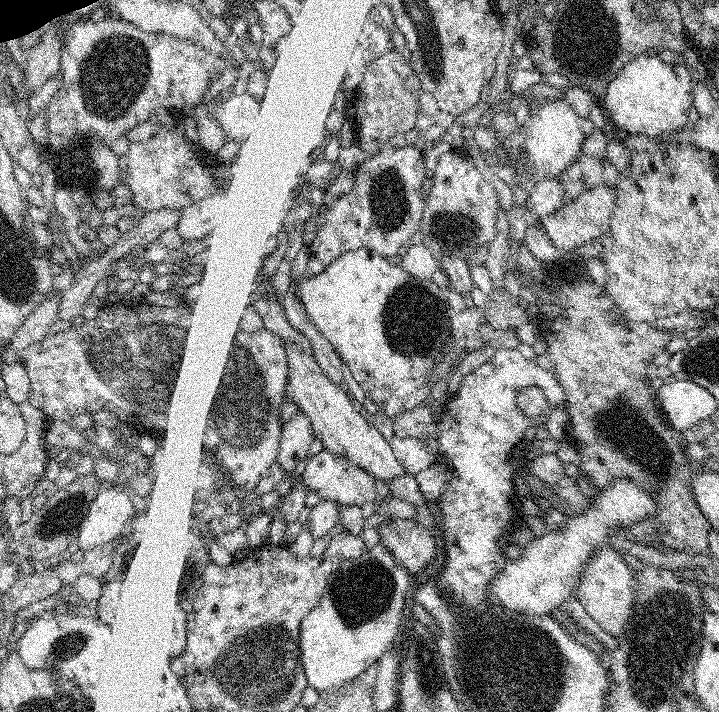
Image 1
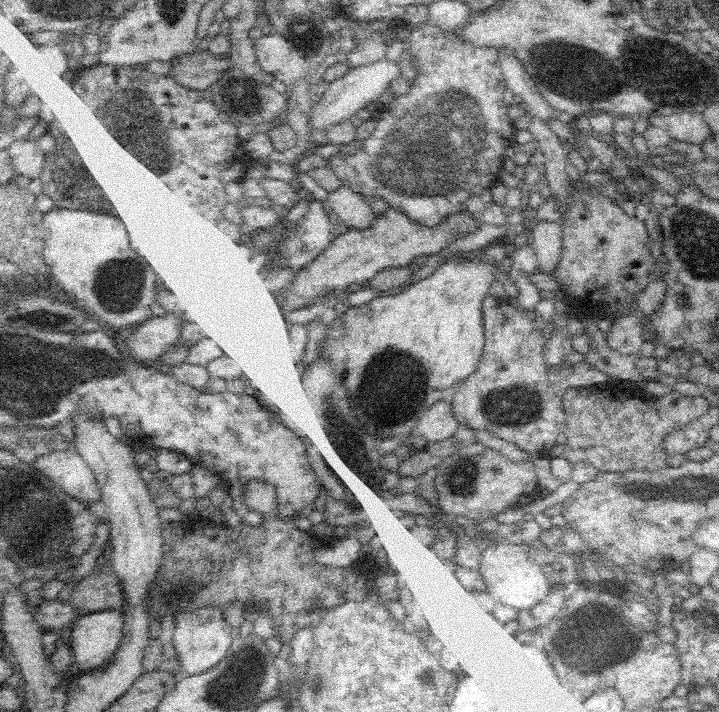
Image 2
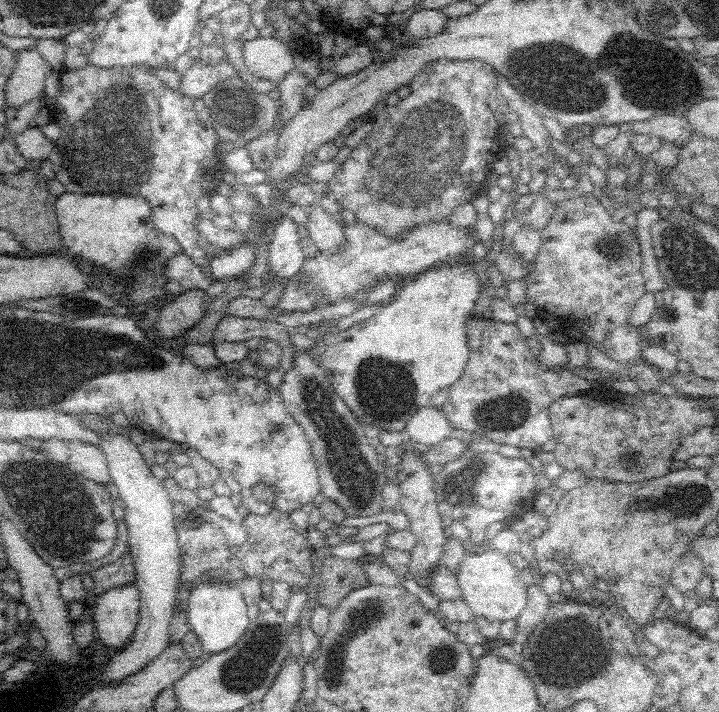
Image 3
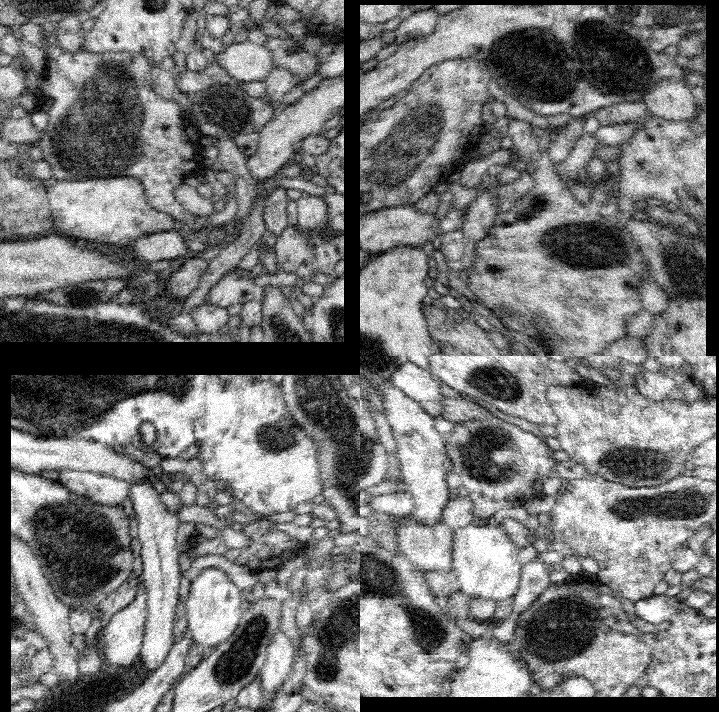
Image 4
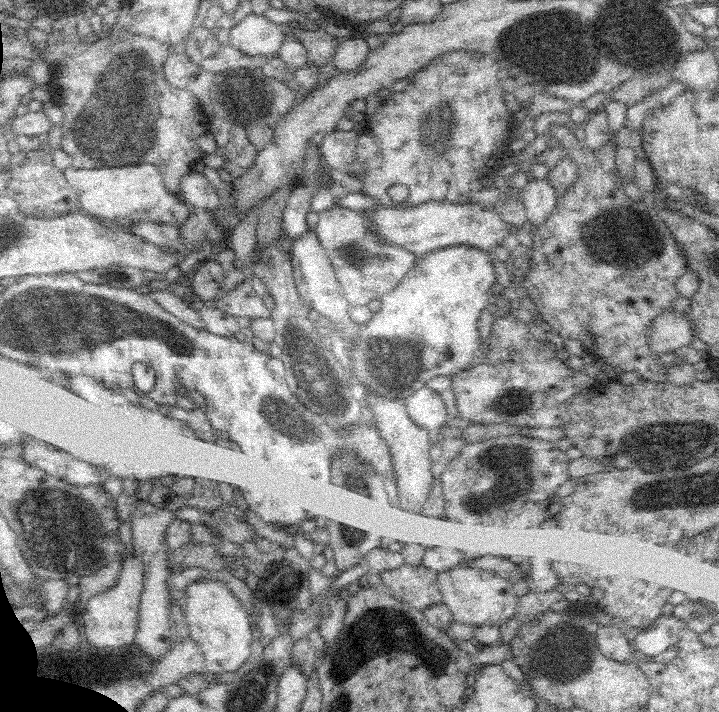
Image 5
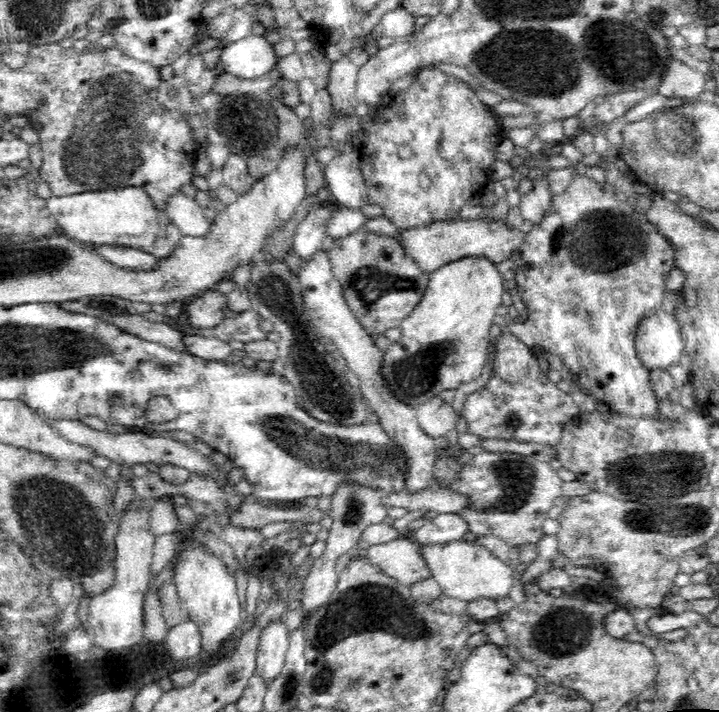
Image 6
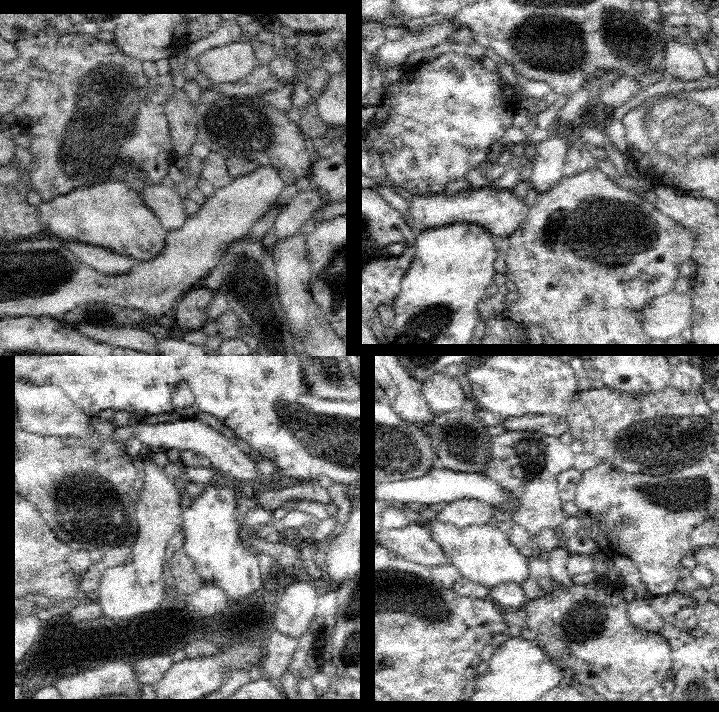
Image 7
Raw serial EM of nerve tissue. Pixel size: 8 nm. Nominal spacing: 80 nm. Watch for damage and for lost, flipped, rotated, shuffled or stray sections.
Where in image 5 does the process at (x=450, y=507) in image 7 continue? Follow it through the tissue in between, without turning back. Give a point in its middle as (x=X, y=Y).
(x=443, y=559)

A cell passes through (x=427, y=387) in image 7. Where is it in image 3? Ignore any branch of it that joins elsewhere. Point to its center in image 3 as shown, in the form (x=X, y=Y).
(x=429, y=426)

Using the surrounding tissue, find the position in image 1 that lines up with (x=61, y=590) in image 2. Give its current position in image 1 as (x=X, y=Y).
(x=707, y=565)

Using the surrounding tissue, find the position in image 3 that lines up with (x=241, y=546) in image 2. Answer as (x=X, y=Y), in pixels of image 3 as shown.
(x=250, y=538)

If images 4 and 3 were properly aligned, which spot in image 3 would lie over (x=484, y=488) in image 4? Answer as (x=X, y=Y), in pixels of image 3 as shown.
(x=473, y=516)

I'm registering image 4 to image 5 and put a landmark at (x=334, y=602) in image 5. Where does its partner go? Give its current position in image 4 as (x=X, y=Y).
(x=327, y=570)

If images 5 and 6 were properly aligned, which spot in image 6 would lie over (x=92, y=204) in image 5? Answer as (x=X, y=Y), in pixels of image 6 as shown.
(x=74, y=234)

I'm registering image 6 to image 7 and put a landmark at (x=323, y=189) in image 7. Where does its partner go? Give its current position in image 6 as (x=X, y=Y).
(x=343, y=194)

